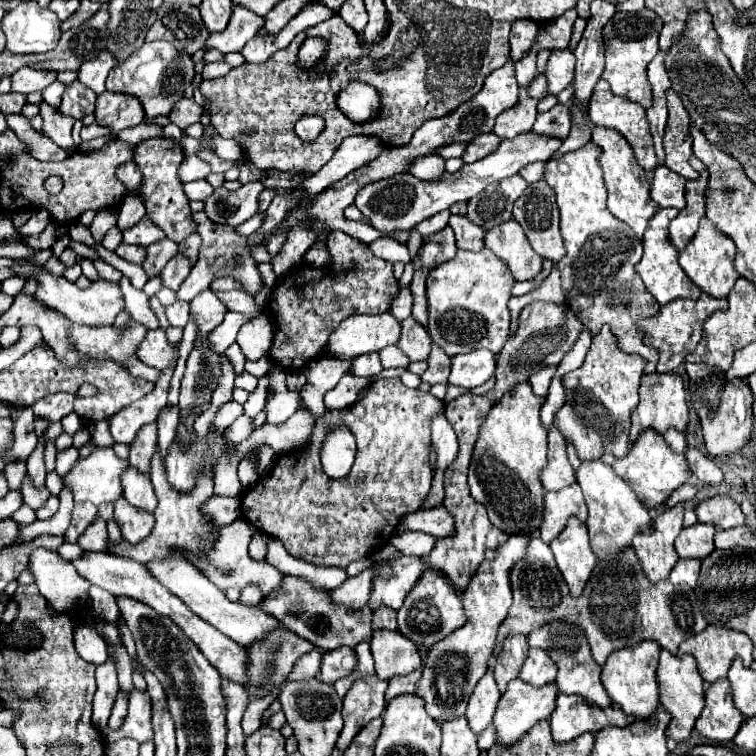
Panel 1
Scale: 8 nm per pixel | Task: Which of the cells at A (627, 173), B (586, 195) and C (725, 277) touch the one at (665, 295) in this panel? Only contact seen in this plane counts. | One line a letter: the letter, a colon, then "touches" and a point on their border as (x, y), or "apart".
A: touches (648, 221)
B: touches (641, 278)
C: touches (686, 273)

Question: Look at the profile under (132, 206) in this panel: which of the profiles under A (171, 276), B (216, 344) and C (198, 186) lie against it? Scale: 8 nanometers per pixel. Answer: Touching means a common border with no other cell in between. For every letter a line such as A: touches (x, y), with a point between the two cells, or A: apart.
A: apart
B: apart
C: apart

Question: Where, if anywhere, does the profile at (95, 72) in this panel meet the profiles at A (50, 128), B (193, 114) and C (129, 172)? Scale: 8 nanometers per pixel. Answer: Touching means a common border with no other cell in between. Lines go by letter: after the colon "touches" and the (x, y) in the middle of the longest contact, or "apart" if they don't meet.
A: apart
B: apart
C: apart

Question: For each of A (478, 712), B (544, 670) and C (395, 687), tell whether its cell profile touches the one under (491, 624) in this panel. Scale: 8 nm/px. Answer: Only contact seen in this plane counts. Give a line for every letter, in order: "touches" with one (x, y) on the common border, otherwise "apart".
A: touches (473, 690)
B: apart
C: touches (418, 681)

